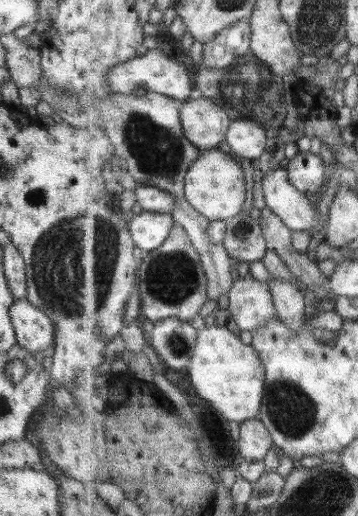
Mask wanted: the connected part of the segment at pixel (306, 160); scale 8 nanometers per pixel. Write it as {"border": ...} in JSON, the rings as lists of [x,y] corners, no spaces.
{"border":[[[300,152],[290,162],[292,182],[309,194],[314,194],[324,186],[326,178],[326,160],[314,152]]]}

